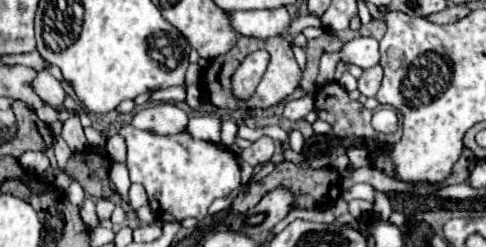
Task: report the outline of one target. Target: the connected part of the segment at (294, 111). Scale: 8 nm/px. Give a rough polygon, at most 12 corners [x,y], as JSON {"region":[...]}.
{"region":[[313,95],[289,101],[283,117],[303,119],[313,111]]}

